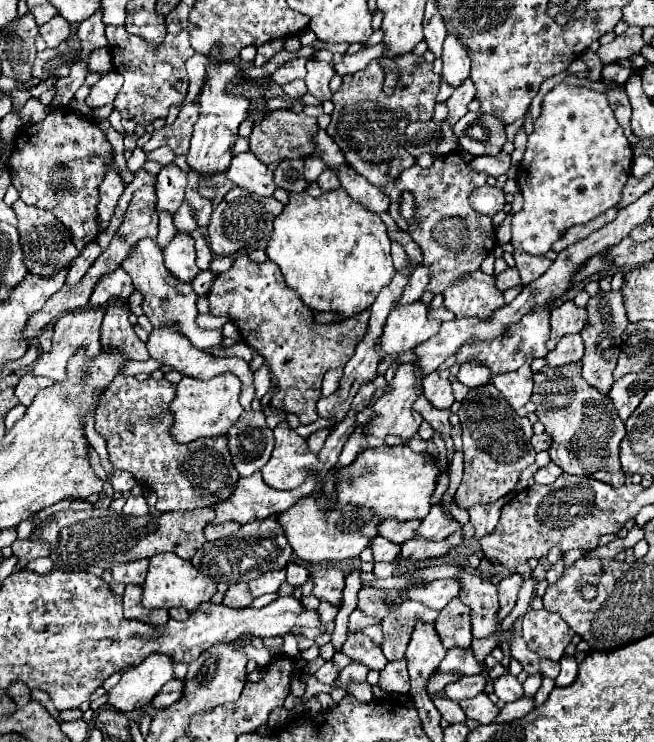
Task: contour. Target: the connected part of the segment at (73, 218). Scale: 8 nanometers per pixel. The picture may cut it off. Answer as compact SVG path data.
M52 109L44 121L26 125L12 147L8 165L12 185L18 189L26 205L52 211L72 233L72 241L82 251L100 235L96 219L98 187L106 167L114 161L114 153L100 127L80 117L74 109Z

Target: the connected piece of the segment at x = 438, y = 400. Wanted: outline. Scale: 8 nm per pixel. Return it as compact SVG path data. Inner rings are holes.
M434 371L432 375L422 379L424 385L424 397L436 407L436 409L450 409L450 405L454 403L454 395L452 395L452 383L446 377L440 377L438 371Z

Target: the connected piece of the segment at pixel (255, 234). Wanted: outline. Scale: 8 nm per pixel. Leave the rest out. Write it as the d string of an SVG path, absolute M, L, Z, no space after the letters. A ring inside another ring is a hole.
M234 187L218 207L214 207L210 225L208 225L208 241L210 249L218 257L226 257L236 253L238 249L250 247L262 237L268 237L272 233L272 221L276 215L280 215L284 205L274 197L260 197L252 191L244 191L240 187Z

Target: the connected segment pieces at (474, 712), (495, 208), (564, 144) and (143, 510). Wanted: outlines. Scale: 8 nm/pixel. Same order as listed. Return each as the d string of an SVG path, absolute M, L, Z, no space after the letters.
M486 693L476 695L476 697L472 697L472 699L460 701L460 707L464 709L464 713L466 713L468 719L476 719L476 721L480 721L482 725L492 723L492 721L496 719L498 711L500 711L500 709L488 699Z
M484 185L484 187L478 187L472 195L470 195L470 203L472 207L480 213L480 215L496 215L498 211L504 209L504 193L502 189L498 187L492 187L492 185Z
M558 85L542 99L540 117L534 121L534 133L528 135L526 155L520 163L518 187L524 197L524 207L512 217L512 245L524 249L530 255L546 255L554 241L570 227L540 227L556 225L556 219L594 219L606 209L618 205L622 189L630 177L632 169L632 147L624 137L624 129L614 117L604 91L588 89L582 85Z
M142 495L138 497L128 497L126 505L124 505L124 513L126 515L146 515L148 513L148 505L146 499Z

